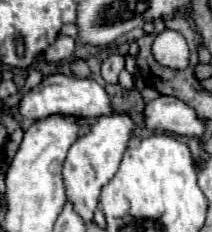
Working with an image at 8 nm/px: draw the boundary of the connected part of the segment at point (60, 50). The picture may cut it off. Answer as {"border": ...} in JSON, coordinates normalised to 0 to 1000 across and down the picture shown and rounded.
{"border":[[[274,155],[264,181],[236,207],[208,216],[208,259],[217,267],[283,267],[283,259],[302,259],[302,250],[321,250],[321,241],[349,233],[349,198],[358,198],[349,164]]]}

